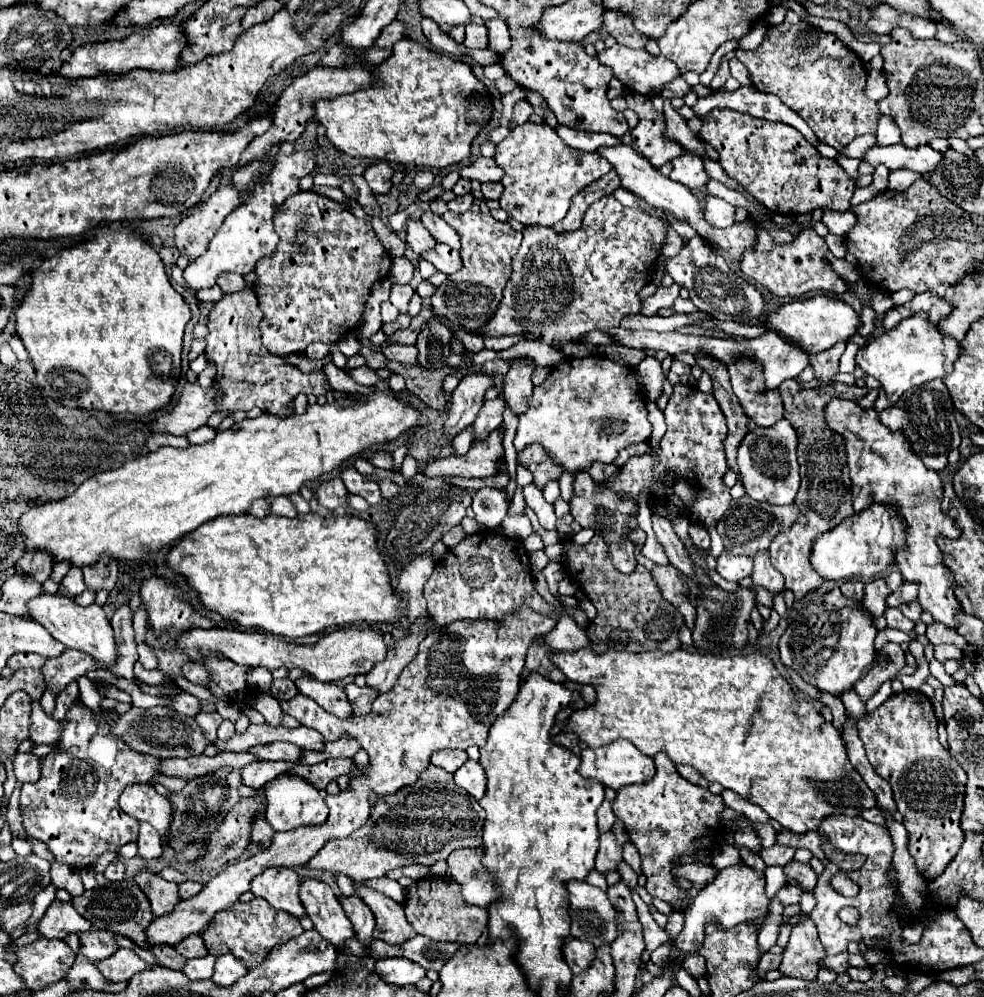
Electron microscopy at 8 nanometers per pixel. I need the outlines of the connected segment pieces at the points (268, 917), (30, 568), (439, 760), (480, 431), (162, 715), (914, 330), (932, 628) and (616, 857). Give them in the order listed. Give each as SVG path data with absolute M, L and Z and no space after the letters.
M253 898L251 902L237 902L231 904L225 912L217 912L217 916L213 916L209 926L201 932L201 938L209 954L214 956L233 954L237 958L243 958L245 964L257 966L261 964L261 960L265 960L273 946L283 944L289 938L299 936L301 932L303 928L295 916L269 908L269 904L263 898Z
M25 552L23 558L17 560L15 566L21 568L23 574L31 576L35 582L43 584L49 578L53 560L49 560L49 556L45 556L45 552Z
M449 750L449 752L435 752L433 754L433 764L445 768L447 772L457 772L457 768L461 764L465 764L469 760L465 750Z
M501 396L493 400L485 400L483 408L479 410L477 420L473 422L473 440L481 442L485 440L493 430L497 430L503 422L503 412L505 412L505 402Z
M155 706L155 708L131 708L127 714L121 714L117 718L117 724L113 724L113 730L117 736L121 736L133 750L155 754L161 758L191 758L203 752L203 748L209 744L197 726L195 718L177 716L177 712L169 712L169 708Z
M909 316L897 324L897 328L883 332L881 336L873 338L867 346L863 346L855 362L857 366L877 378L881 382L881 388L885 390L889 404L893 406L903 392L907 392L913 386L921 386L927 380L943 378L953 370L953 362L959 356L959 342L951 340L947 336L941 336L935 324L927 322L927 316Z
M933 622L933 624L927 626L927 638L929 638L929 642L933 646L953 644L959 650L965 650L965 646L967 646L967 642L965 642L965 638L961 634L957 634L955 630L949 630L949 628L945 628L943 624L937 624L937 622Z
M611 832L601 834L601 846L597 852L597 866L595 870L601 874L607 874L609 870L617 870L619 862L623 862L623 854L621 854L621 846L615 842L615 836Z

